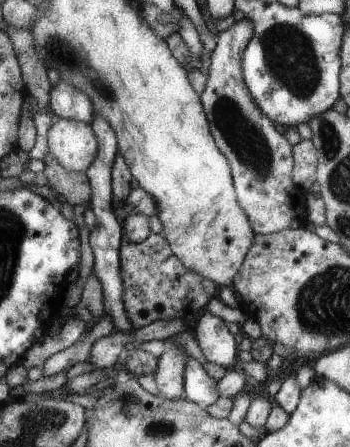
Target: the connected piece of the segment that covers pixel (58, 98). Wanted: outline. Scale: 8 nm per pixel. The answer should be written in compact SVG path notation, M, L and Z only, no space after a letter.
M59 79L55 85L51 85L49 93L49 109L55 118L67 117L91 125L94 120L94 104L81 89Z

